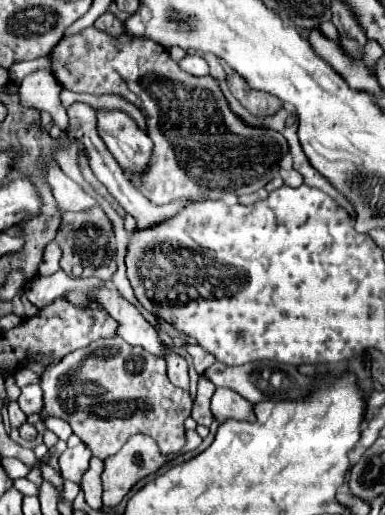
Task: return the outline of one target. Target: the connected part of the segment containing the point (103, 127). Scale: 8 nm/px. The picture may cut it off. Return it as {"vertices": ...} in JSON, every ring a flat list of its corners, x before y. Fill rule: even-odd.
{"vertices":[[97,109,97,131,125,173,139,175,147,169,151,139,129,115]]}

